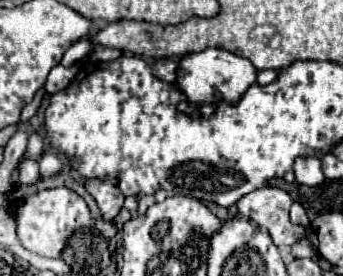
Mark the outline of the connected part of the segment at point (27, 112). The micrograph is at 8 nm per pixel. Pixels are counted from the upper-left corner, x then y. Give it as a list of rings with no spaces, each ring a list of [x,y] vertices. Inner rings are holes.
[[[44,88],[39,89],[36,92],[33,100],[22,109],[21,117],[20,117],[21,124],[30,120],[36,114],[39,107],[41,106],[42,100],[40,100],[40,99],[44,98],[45,93],[46,93],[46,91]]]

